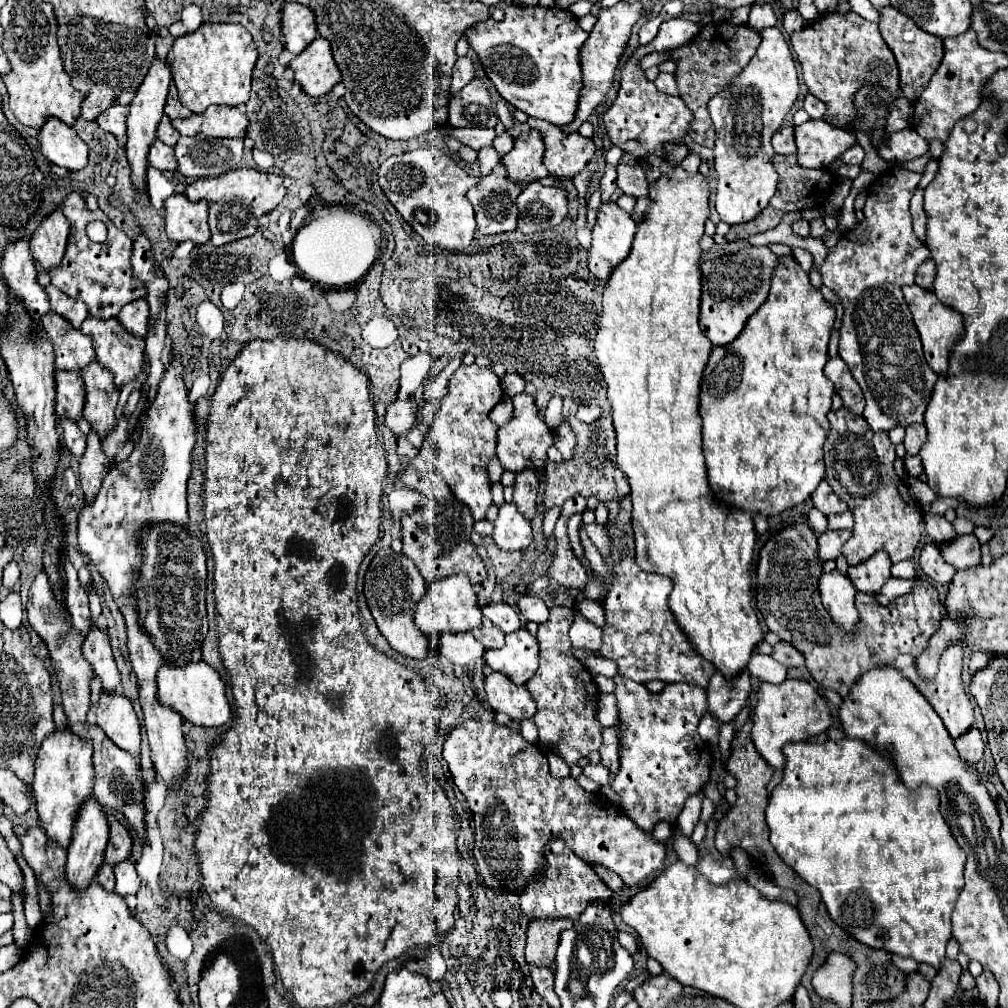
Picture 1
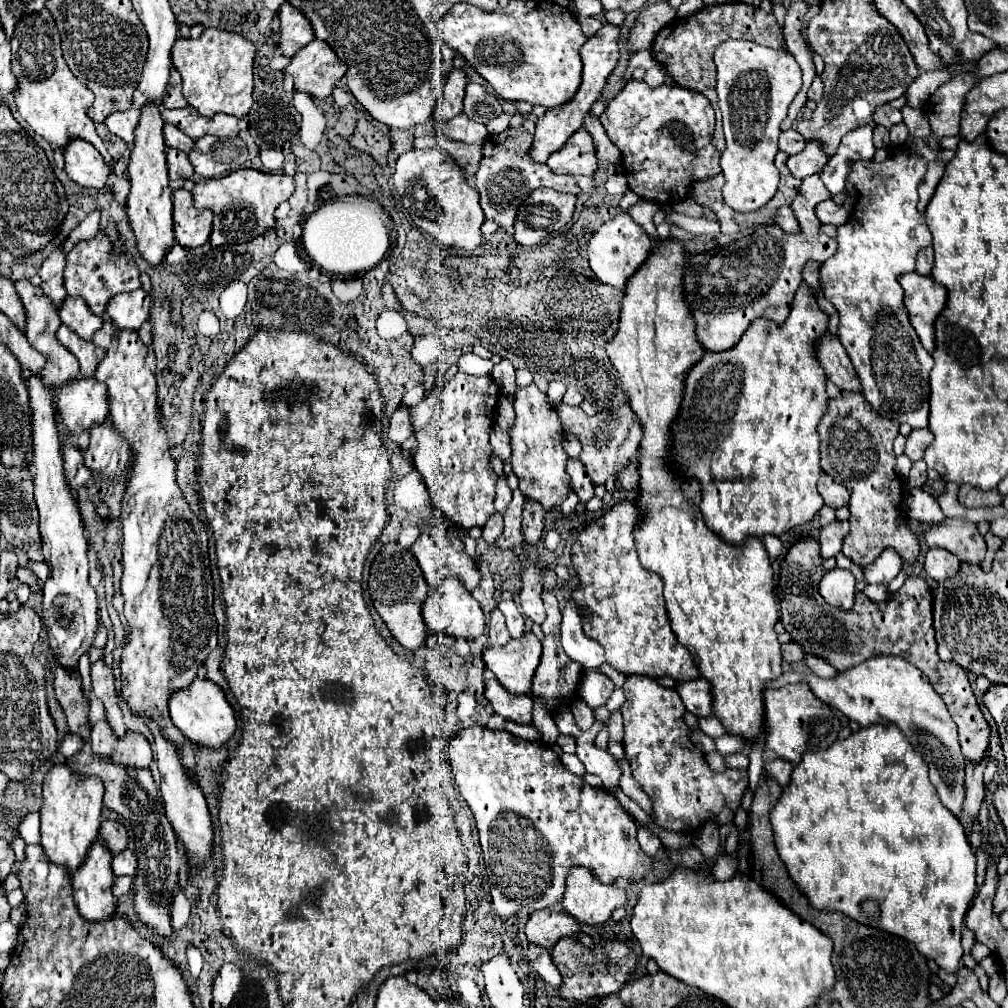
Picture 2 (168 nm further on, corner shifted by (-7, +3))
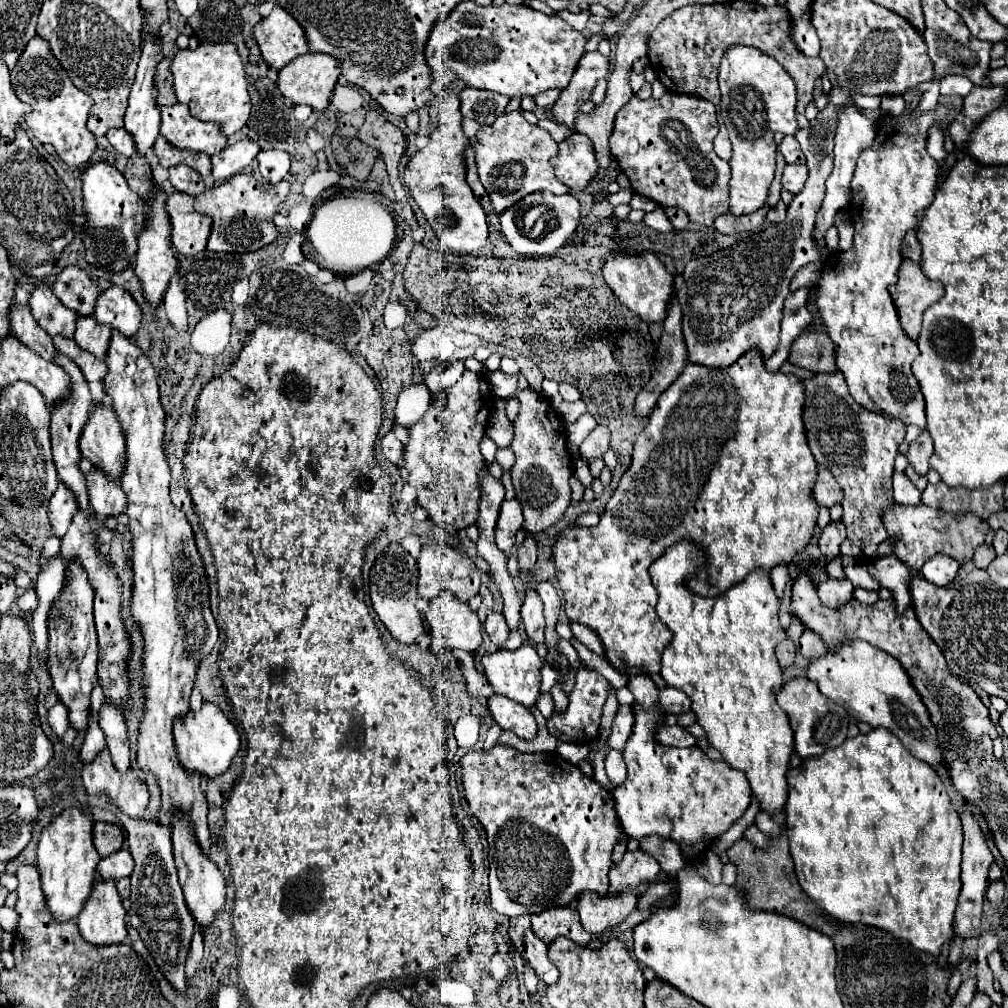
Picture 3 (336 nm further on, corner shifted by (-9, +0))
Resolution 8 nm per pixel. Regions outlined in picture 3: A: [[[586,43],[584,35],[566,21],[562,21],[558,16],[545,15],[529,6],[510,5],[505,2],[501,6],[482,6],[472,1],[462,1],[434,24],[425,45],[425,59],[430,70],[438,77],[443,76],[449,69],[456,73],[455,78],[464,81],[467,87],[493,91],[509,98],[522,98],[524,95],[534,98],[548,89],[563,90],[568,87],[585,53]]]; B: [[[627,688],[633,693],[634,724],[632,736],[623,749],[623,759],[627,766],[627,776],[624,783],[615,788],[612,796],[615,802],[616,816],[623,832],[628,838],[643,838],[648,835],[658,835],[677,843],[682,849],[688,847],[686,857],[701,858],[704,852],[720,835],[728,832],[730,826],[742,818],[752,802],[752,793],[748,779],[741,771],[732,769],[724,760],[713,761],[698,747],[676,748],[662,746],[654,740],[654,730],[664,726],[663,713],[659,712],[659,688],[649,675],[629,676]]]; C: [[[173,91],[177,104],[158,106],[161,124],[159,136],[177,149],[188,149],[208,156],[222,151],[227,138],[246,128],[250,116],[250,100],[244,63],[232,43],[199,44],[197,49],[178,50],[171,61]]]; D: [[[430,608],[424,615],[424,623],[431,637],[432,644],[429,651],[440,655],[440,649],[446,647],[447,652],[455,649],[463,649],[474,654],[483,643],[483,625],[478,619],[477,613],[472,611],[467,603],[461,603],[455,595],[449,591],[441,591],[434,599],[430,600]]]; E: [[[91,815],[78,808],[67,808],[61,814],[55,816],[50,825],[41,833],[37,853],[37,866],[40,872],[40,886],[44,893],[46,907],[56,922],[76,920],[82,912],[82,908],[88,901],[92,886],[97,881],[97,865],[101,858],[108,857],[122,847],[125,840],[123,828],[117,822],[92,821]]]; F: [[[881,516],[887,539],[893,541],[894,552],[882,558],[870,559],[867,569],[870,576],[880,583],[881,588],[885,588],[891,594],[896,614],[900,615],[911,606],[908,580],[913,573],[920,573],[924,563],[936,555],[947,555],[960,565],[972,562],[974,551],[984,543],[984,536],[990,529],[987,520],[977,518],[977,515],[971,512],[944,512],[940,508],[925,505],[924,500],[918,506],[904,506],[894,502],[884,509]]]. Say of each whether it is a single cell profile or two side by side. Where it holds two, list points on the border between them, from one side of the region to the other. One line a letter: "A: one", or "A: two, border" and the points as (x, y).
A: one
B: one
C: two, border (177, 103), (183, 103), (195, 118), (215, 122), (219, 130), (227, 137)
D: one
E: two, border (93, 821), (91, 837), (93, 846), (101, 857)
F: two, border (893, 554), (903, 563), (912, 573)

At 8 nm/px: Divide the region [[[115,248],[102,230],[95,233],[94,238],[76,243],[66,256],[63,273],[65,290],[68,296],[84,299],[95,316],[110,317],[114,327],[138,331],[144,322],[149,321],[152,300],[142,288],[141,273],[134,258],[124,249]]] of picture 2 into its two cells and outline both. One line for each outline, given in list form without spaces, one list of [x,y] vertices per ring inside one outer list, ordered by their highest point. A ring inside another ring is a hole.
[[[99,230],[94,238],[82,240],[69,250],[64,267],[63,277],[67,295],[84,299],[91,312],[103,319],[107,318],[106,307],[111,297],[142,287],[141,273],[134,258],[124,249],[115,250],[115,248],[112,240]]]
[[[143,288],[113,296],[106,307],[107,317],[114,327],[127,330],[140,330],[144,322],[149,321],[151,297]]]

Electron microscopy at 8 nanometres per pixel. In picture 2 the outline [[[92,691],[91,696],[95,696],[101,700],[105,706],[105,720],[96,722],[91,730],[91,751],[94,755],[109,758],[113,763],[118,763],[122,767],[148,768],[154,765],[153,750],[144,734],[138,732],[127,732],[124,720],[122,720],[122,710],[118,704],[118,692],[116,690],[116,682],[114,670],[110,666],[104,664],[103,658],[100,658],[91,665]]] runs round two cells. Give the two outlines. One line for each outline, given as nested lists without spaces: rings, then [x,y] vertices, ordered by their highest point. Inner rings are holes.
[[[100,658],[91,665],[92,691],[91,696],[95,696],[101,700],[105,706],[105,720],[110,724],[111,731],[119,738],[126,735],[126,726],[122,720],[122,710],[118,704],[118,692],[116,690],[116,682],[114,670],[110,666],[104,664],[103,658]]]
[[[107,720],[96,722],[91,730],[91,751],[109,758],[122,767],[148,768],[154,765],[153,750],[144,734],[127,732],[124,737],[114,735]]]

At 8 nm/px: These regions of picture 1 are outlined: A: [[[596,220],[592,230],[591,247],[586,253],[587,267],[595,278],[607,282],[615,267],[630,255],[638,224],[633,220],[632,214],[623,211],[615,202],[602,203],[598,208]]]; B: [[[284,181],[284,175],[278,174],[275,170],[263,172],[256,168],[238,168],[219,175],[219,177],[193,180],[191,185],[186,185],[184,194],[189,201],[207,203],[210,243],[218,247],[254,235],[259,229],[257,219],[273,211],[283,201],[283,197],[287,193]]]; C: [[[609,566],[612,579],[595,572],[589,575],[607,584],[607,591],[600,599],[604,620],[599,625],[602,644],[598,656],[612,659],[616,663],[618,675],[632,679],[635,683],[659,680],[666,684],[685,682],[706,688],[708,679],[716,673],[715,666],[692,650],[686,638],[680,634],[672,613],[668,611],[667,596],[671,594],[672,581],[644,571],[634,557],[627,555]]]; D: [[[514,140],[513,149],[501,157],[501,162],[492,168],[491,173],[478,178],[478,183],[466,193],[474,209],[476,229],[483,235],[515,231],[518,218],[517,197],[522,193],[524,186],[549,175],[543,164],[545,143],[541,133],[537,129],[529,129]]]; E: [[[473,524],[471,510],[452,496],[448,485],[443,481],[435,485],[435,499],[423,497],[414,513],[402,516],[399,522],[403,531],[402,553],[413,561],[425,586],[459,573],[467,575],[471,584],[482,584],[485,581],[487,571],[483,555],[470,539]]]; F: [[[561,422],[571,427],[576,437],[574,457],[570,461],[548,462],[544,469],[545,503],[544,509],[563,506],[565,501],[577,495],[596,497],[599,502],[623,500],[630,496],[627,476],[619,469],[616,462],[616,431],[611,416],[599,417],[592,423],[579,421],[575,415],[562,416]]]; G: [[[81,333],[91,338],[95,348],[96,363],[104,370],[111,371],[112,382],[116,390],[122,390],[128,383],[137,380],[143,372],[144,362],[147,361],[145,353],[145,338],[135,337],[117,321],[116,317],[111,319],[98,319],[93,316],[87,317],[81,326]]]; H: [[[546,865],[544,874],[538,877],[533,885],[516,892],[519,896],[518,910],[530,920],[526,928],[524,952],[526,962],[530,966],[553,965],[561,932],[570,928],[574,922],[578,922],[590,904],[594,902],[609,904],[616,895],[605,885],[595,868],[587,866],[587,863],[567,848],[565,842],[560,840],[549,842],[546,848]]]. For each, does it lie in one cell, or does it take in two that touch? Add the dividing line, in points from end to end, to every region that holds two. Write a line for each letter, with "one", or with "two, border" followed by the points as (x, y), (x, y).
A: one
B: one
C: one
D: two, border (499, 162), (506, 169), (507, 175), (523, 186)
E: one
F: one
G: one
H: two, border (530, 920), (535, 917), (568, 917), (573, 922)

